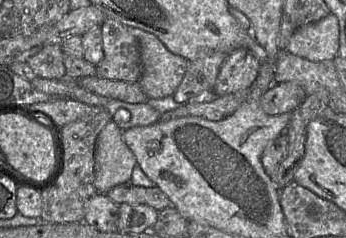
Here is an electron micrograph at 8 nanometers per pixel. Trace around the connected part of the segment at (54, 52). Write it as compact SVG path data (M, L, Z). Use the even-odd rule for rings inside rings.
M61 44L46 45L27 61L38 77L60 80L67 77Z

